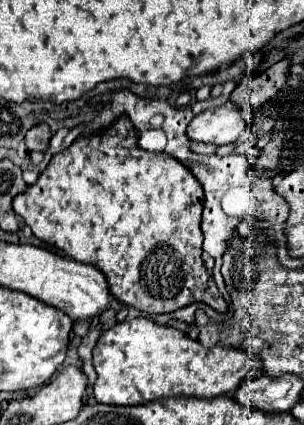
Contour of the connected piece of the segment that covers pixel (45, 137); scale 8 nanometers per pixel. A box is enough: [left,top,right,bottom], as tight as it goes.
[24,123,52,151]

